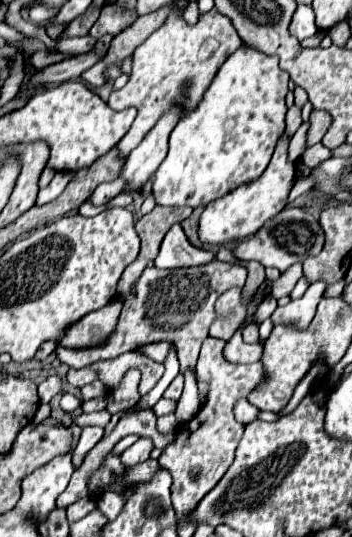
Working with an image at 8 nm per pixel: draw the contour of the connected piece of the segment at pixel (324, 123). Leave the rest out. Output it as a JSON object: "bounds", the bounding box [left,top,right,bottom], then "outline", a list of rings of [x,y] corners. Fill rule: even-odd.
{"bounds":[307,110,332,146],"outline":[[[313,110],[310,114],[309,121],[310,127],[309,134],[307,134],[307,146],[322,140],[331,124],[332,118],[330,114],[324,110]]]}

